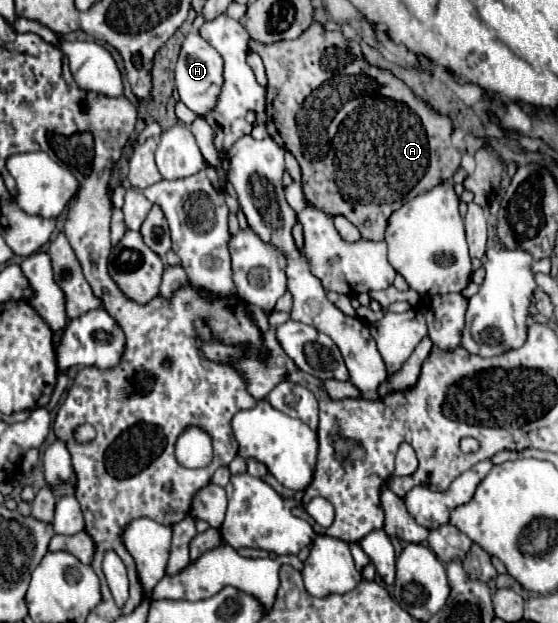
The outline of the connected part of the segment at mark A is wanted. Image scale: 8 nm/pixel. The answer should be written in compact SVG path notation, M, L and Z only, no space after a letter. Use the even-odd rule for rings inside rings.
M313 22L295 40L281 40L281 42L273 42L273 44L263 44L263 42L253 42L253 38L251 38L249 40L249 50L257 52L263 58L267 80L269 80L269 84L267 84L267 90L269 90L267 92L267 130L269 130L271 138L279 146L283 146L285 150L289 150L297 158L297 162L301 164L301 170L303 170L303 192L305 192L307 202L309 204L315 204L317 208L325 210L331 216L343 214L345 218L349 218L359 228L359 232L361 232L363 238L367 238L367 240L383 240L383 232L385 232L385 226L387 226L389 216L397 208L401 208L405 204L405 200L415 198L415 196L419 196L419 194L435 188L437 184L441 184L445 180L451 180L453 174L455 174L455 170L459 168L459 164L461 164L461 152L451 142L451 134L453 134L453 122L451 122L451 118L445 116L445 114L439 114L429 102L417 98L415 92L403 80L395 78L389 70L371 66L365 60L359 42L345 38L343 32L329 32L329 30L323 28L323 24ZM291 110L297 110L297 114L291 116Z

